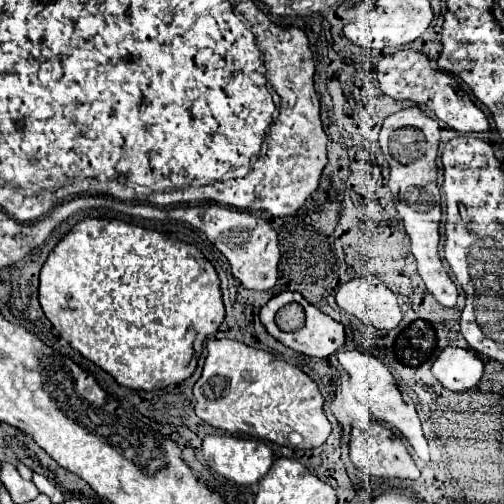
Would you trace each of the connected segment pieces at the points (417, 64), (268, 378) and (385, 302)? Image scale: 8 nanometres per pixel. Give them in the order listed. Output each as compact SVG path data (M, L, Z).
M410 48L396 50L394 54L384 56L378 62L376 70L378 70L380 90L384 94L396 100L416 102L418 106L430 110L436 118L446 122L446 126L450 126L452 130L462 134L486 134L490 130L490 122L486 114L472 102L468 92L462 92L462 88L458 88L458 82L452 74L436 70L436 66L432 66L432 60L424 52L412 52Z
M208 340L206 348L208 348L208 356L204 360L204 370L194 386L194 398L196 398L194 412L200 420L228 434L260 438L280 446L292 446L288 436L296 432L302 436L302 442L296 448L302 450L316 448L326 442L332 426L322 410L324 398L318 390L318 384L310 376L306 376L300 368L276 358L266 350L254 350L236 340Z
M366 276L366 278L352 278L346 284L340 286L340 290L336 292L336 304L356 316L360 322L364 324L372 324L374 328L384 328L384 330L392 330L400 324L402 320L402 312L398 306L398 300L394 296L394 292L390 288L386 288L386 284L382 280L378 280L376 276Z

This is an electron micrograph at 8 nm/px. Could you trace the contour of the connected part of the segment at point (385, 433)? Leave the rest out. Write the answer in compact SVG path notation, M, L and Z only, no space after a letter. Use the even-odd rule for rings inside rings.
M374 418L354 420L352 422L352 438L350 438L350 460L358 470L364 474L372 474L378 478L402 478L402 480L416 480L420 470L416 468L412 456L408 454L404 442L386 426L378 424Z

